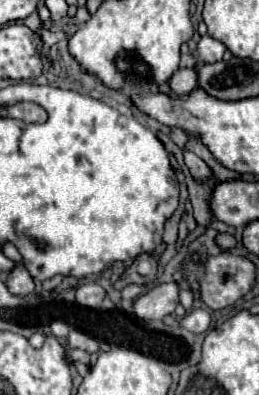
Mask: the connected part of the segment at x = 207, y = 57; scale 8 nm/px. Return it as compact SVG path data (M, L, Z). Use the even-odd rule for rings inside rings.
M203 35L195 49L195 57L199 63L215 63L223 59L223 53L225 53L225 45L209 35Z

